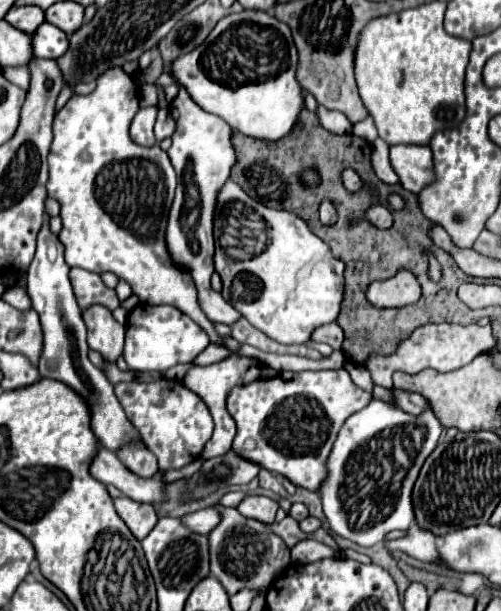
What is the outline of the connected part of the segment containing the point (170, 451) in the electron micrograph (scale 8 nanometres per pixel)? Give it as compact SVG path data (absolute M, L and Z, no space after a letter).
M119 383L115 385L115 395L123 405L129 421L141 433L145 445L157 455L161 471L189 465L203 453L205 443L213 435L213 419L207 411L207 405L203 399L199 399L199 395L181 383Z

